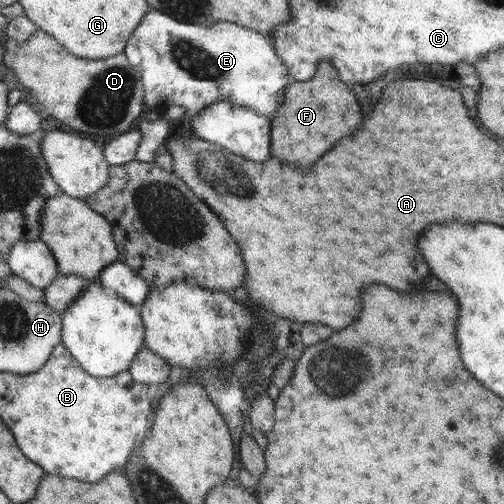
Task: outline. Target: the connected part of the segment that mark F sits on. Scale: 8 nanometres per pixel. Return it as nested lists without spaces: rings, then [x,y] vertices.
[[[328,62],[318,64],[316,74],[306,82],[292,82],[284,90],[284,104],[270,119],[270,151],[296,170],[310,170],[322,154],[342,138],[358,132],[364,124],[363,108],[351,85],[342,82],[338,69]]]

